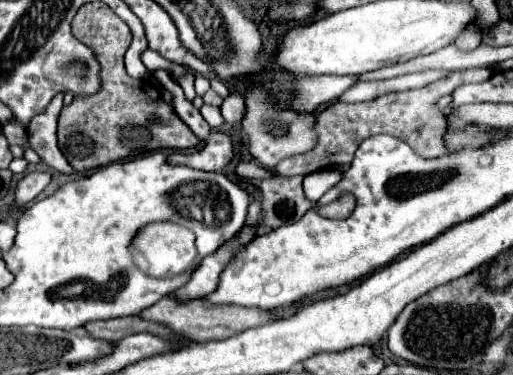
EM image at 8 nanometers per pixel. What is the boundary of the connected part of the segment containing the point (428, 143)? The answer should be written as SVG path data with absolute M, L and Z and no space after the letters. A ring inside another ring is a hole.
M462 69L462 71L454 71L450 75L446 75L444 79L438 79L422 89L410 89L410 91L400 91L400 93L388 93L388 95L380 95L372 101L364 101L364 103L332 103L330 107L326 107L322 113L316 115L316 147L300 153L300 155L292 155L292 157L284 157L274 169L280 171L280 175L284 177L292 177L292 175L310 175L310 173L318 173L318 171L328 171L340 165L350 165L354 159L354 151L358 149L358 145L372 135L378 133L386 133L386 135L394 135L398 139L404 139L418 155L424 157L440 157L448 153L448 147L444 145L444 133L446 131L446 122L442 117L442 113L436 103L442 95L452 93L458 85L464 83L472 83L472 81L486 81L488 79L488 69Z

